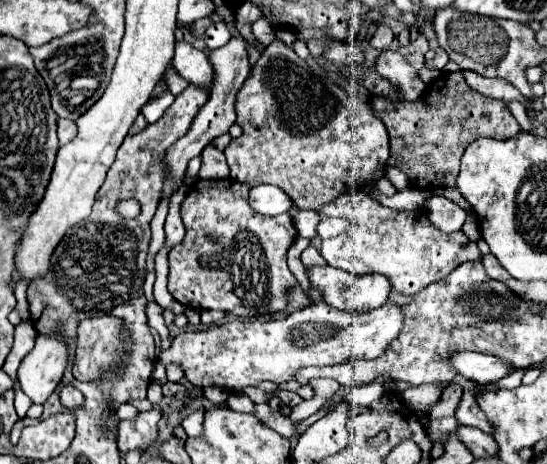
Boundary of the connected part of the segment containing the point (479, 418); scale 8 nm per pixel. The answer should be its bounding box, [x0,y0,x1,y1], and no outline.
[455,378,493,434]

